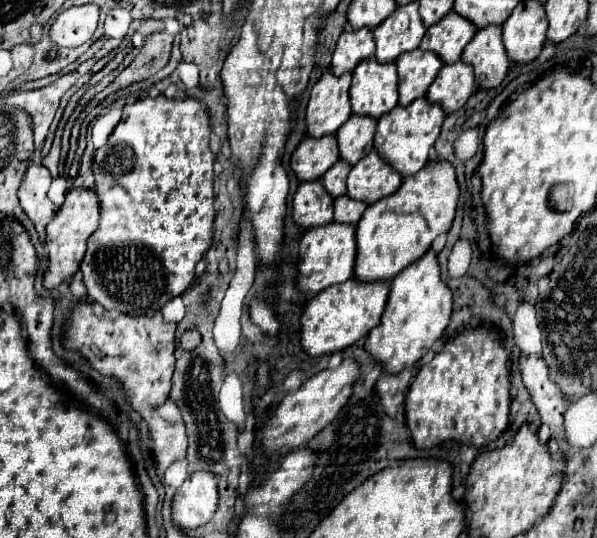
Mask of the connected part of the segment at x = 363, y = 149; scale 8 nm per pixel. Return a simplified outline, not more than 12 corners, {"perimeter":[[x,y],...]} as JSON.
{"perimeter":[[352,115],[336,131],[340,157],[356,165],[372,149],[376,119]]}

